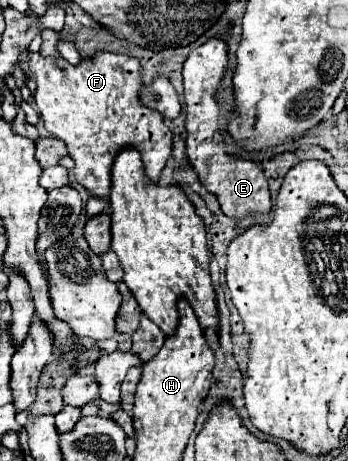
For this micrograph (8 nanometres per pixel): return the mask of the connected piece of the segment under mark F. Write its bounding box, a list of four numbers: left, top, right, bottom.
[34,51,172,197]

